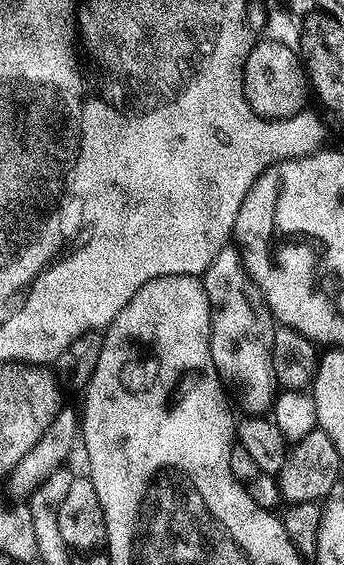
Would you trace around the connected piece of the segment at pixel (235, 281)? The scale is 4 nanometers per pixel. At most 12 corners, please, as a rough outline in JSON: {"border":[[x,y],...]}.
{"border":[[237,248],[200,280],[212,363],[246,384],[242,405],[273,404],[276,322]]}

